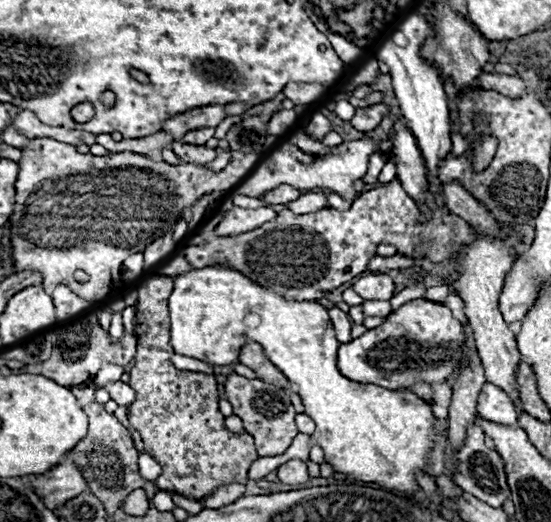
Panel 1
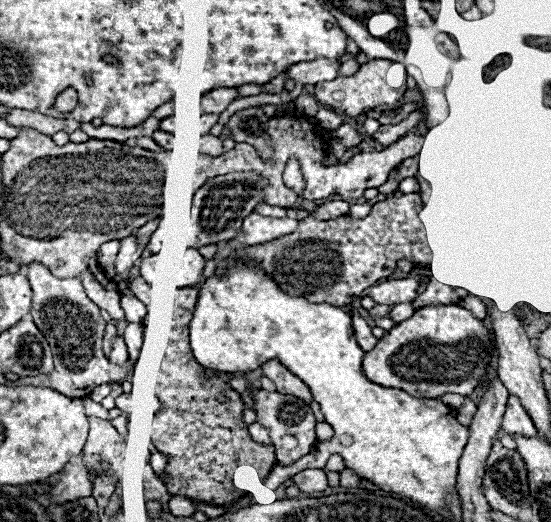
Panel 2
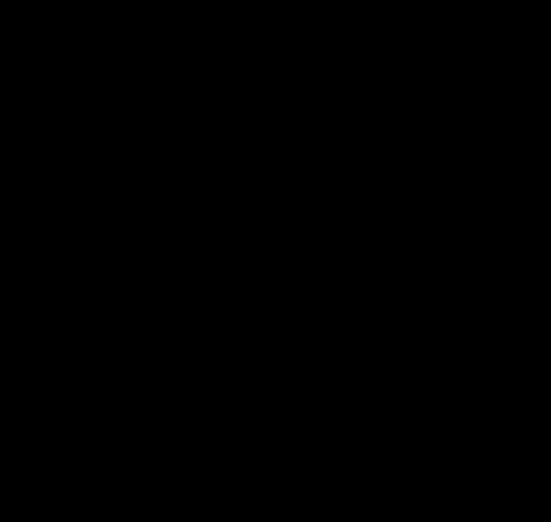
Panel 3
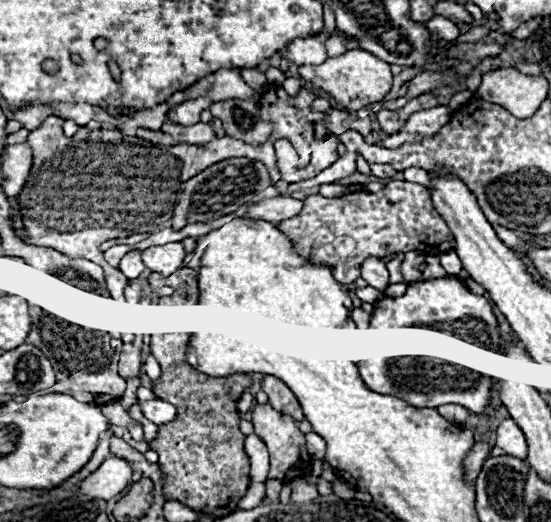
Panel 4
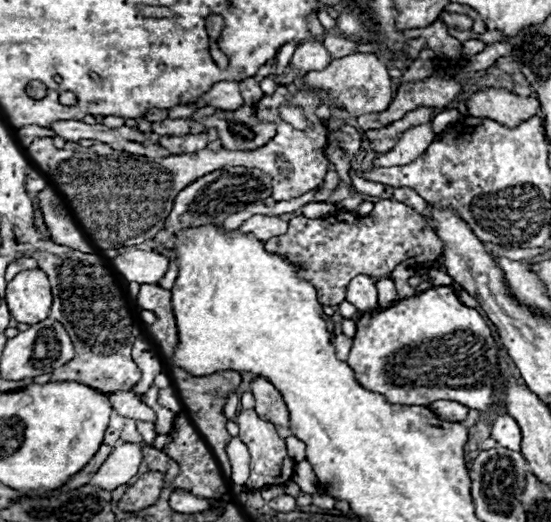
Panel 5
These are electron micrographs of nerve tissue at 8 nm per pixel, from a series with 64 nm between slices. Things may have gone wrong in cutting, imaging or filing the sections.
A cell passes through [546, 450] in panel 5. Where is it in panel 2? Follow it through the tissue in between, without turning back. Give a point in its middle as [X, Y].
[519, 366]

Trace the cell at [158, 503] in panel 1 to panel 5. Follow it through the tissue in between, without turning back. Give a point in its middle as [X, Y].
[182, 501]

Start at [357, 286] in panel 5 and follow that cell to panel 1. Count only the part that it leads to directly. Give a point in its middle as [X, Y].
[381, 287]

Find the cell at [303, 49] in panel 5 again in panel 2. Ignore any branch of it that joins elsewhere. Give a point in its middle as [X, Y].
[322, 70]

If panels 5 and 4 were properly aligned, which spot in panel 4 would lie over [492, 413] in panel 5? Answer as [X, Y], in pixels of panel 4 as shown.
[499, 419]

